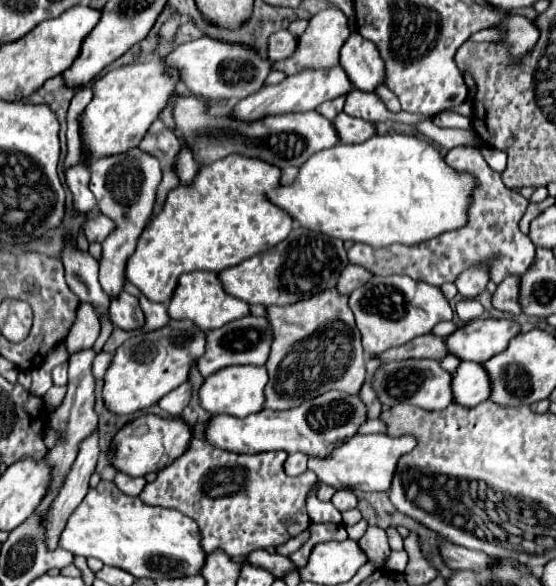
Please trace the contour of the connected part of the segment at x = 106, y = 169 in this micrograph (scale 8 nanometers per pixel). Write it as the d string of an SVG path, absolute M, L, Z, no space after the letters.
M135 147L127 153L103 157L91 163L89 171L89 189L93 191L101 213L115 223L115 231L103 241L103 253L99 259L99 283L109 297L117 297L125 287L125 261L135 251L137 239L153 215L157 185L161 183L161 165L155 157Z

